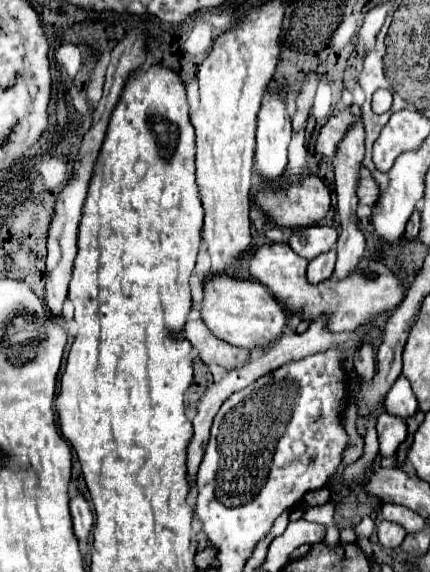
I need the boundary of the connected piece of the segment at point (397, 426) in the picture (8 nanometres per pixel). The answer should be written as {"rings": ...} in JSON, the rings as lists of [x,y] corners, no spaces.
{"rings":[[[383,412],[377,418],[377,434],[381,456],[395,456],[399,444],[407,438],[407,424],[401,418]]]}

